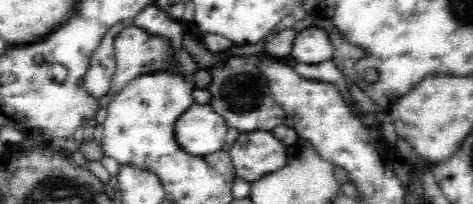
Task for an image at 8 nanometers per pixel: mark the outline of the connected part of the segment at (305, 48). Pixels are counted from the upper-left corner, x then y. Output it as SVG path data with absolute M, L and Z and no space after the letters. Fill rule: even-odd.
M314 26L297 32L290 52L297 62L305 64L319 64L325 60L332 60L333 53L329 33Z

